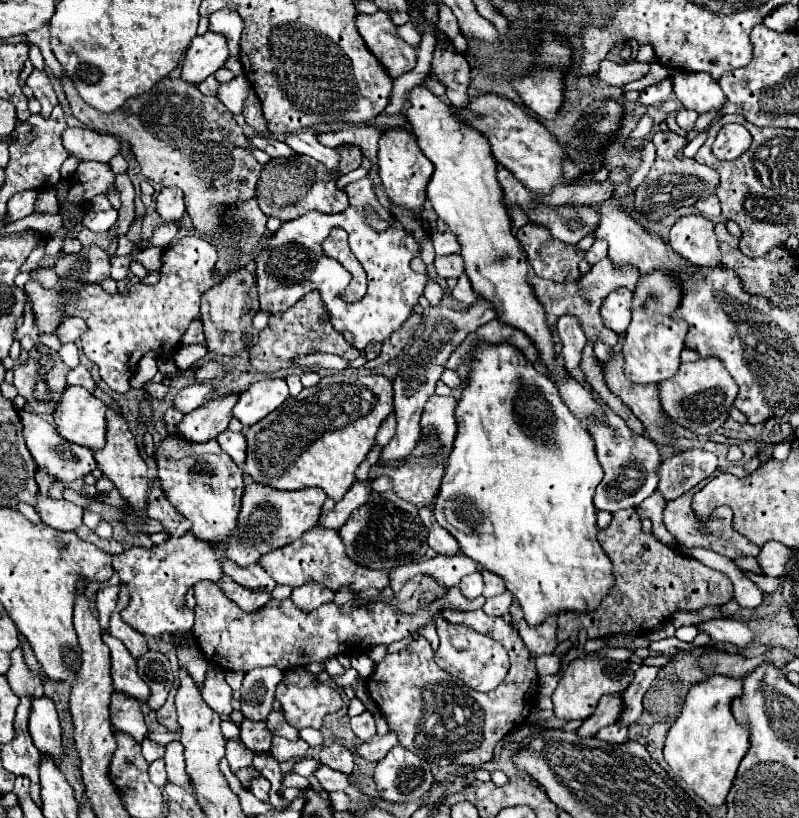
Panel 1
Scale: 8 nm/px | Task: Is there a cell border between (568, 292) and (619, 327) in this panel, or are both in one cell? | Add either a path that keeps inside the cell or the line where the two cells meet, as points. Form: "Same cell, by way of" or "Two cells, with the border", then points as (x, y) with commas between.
Two cells, with the border (601, 316), (599, 312), (601, 304), (606, 300), (606, 297), (612, 291), (615, 291), (616, 289), (622, 287), (627, 287), (630, 291), (633, 292)

